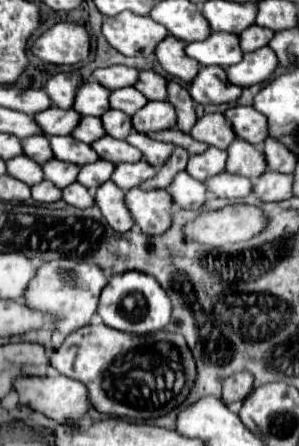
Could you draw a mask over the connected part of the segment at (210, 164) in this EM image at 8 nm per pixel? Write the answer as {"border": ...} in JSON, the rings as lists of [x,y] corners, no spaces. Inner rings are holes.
{"border":[[[209,146],[205,152],[189,156],[189,162],[187,162],[185,170],[193,178],[197,178],[197,180],[203,182],[205,178],[209,178],[209,176],[219,174],[221,170],[225,170],[225,150]]]}

